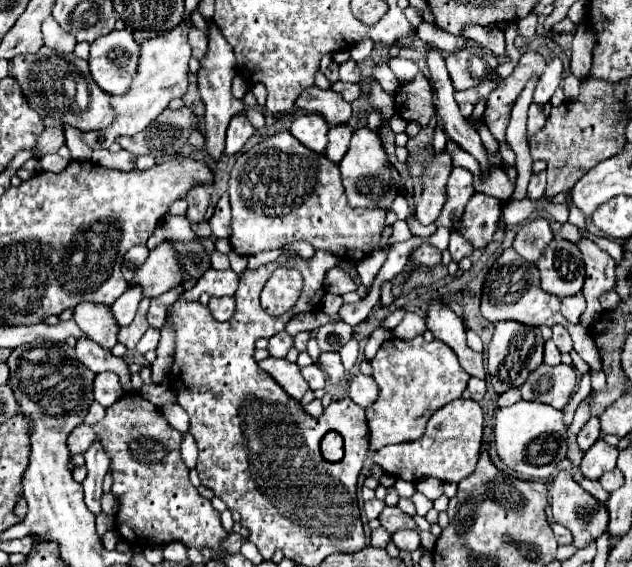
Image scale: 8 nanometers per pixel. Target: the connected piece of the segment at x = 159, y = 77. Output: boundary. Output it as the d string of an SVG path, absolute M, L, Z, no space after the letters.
M188 18L188 20L180 22L176 28L172 28L170 32L160 34L142 44L138 74L136 74L128 94L114 96L114 110L118 110L118 118L114 120L114 126L110 126L108 130L92 130L92 132L84 134L84 142L92 150L110 148L114 144L116 136L132 136L132 134L144 130L150 122L154 122L168 108L170 100L182 98L186 94L188 74L190 74L188 62L192 58L192 50L190 50L190 42L188 42L190 28L192 28L192 20Z

